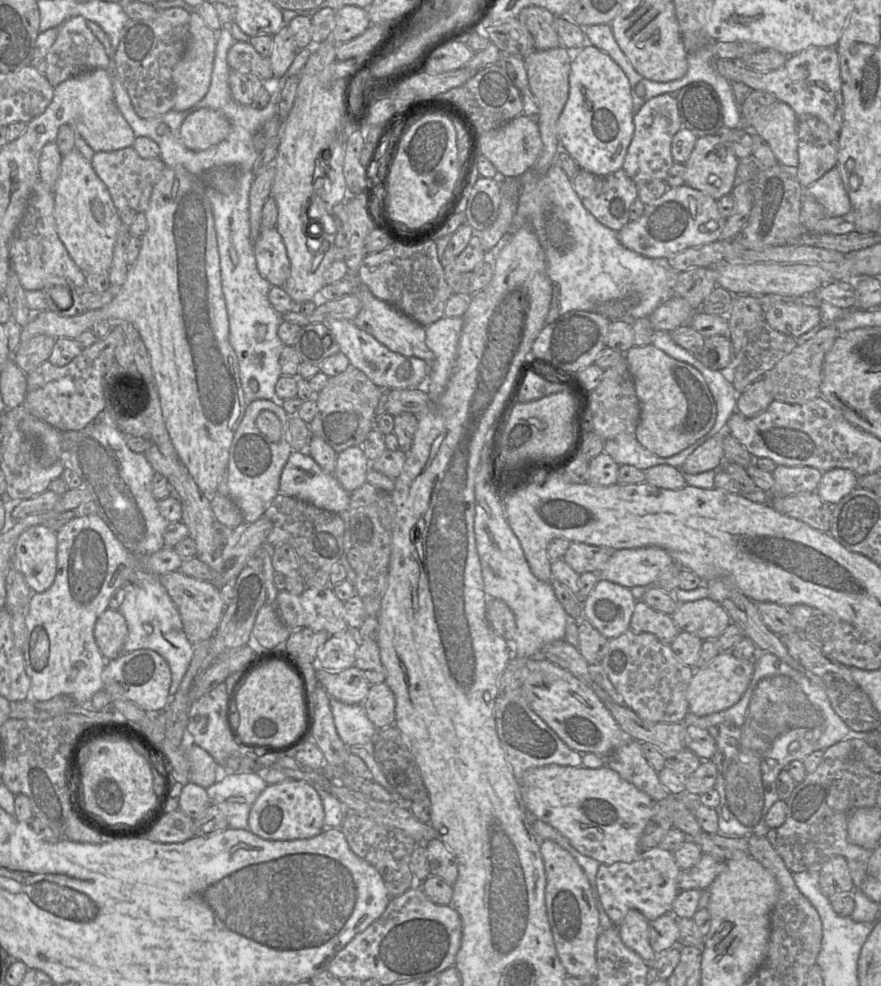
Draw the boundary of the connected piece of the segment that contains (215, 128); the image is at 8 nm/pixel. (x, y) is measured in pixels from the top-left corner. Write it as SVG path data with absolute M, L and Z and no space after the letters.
M200 108L190 113L181 125L181 138L192 151L204 151L224 139L231 131L228 118L220 111Z

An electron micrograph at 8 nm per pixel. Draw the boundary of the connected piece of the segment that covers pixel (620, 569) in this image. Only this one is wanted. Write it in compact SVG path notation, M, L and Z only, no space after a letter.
M647 546L616 550L598 574L626 588L654 587L657 577L674 564L671 555L663 548Z

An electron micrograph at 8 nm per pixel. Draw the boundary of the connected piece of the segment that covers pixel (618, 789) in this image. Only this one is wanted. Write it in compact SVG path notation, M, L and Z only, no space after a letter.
M549 764L530 768L520 780L520 786L527 810L538 820L546 822L563 834L581 854L599 861L600 864L618 861L630 863L639 857L639 841L647 822L654 814L656 801L608 766L588 768Z

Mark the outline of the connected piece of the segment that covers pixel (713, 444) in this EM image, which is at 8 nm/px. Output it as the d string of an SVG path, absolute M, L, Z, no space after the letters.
M718 433L689 455L680 470L684 474L698 474L719 470L723 463L723 433Z

